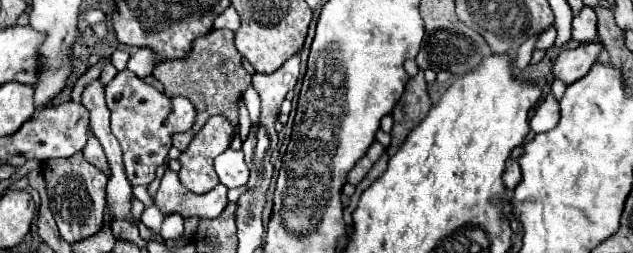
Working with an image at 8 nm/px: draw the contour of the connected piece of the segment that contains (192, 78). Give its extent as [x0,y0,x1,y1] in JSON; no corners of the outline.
[154,29,252,151]

